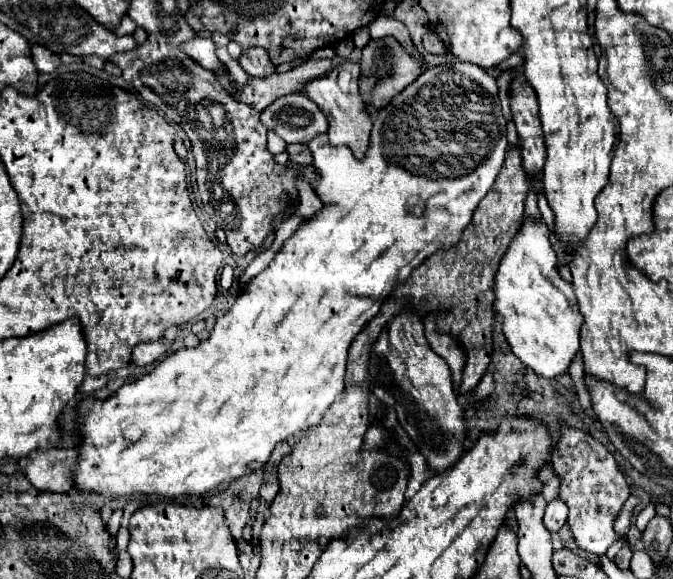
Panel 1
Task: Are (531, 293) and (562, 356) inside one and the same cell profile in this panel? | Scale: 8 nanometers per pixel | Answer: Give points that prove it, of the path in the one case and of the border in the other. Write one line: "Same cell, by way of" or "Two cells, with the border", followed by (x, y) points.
Same cell, by way of (538, 311)

